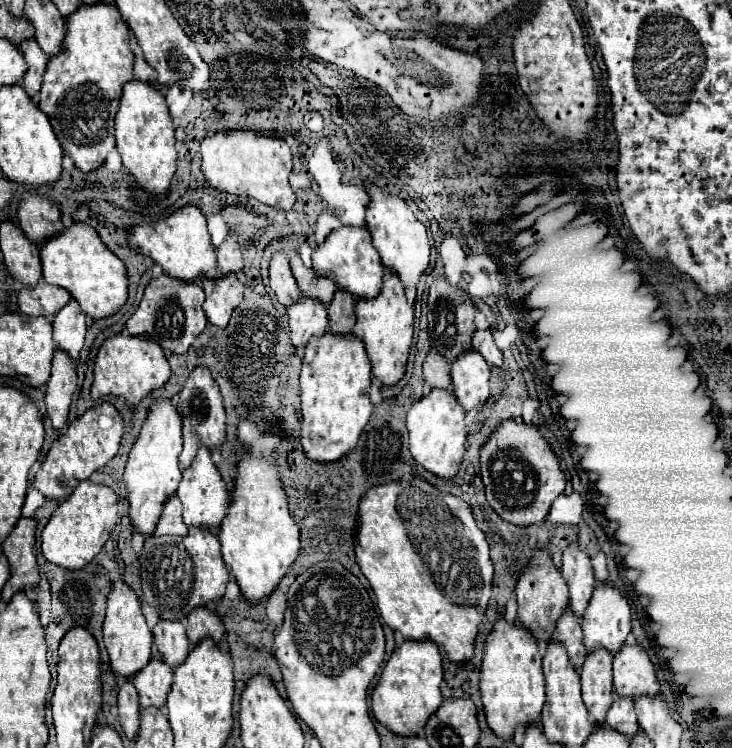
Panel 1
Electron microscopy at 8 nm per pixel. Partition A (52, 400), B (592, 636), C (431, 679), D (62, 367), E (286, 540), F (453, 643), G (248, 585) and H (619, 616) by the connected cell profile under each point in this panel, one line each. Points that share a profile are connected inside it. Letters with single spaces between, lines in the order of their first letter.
A D
B H
C
E G
F

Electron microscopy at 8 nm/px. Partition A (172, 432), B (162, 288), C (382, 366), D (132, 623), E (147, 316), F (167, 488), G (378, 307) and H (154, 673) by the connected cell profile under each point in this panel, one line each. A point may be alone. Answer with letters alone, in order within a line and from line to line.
A F
B E
C G
D
H

